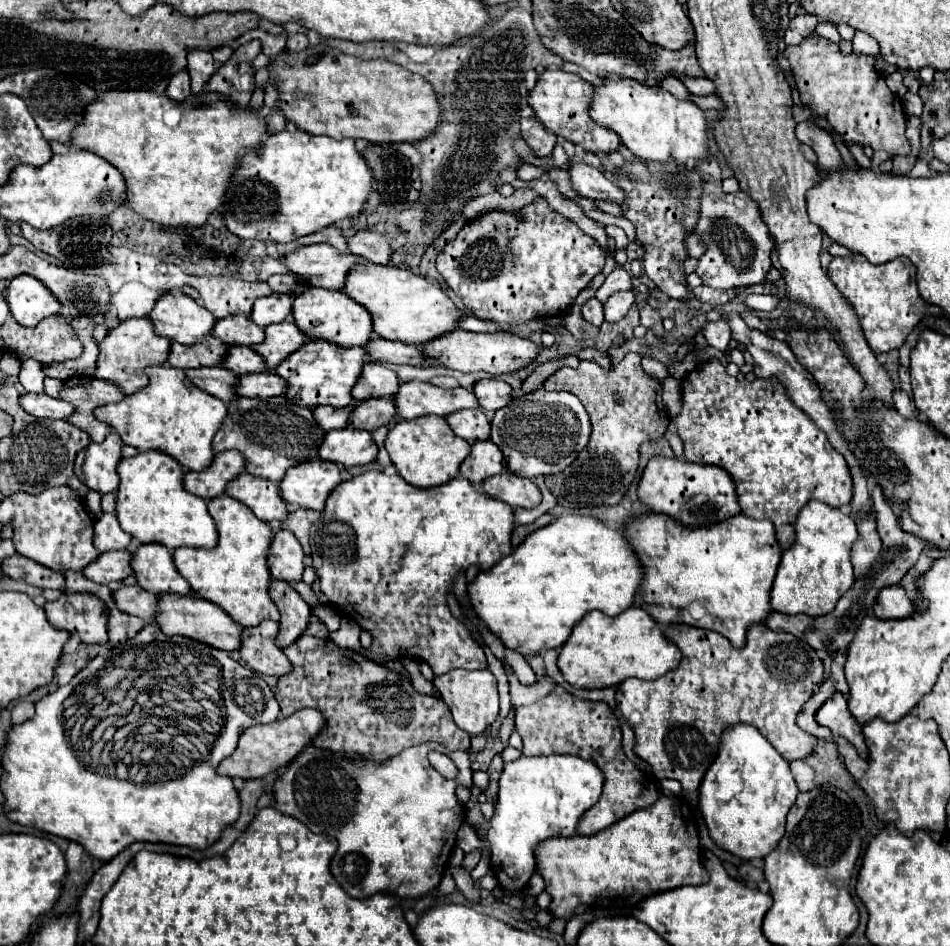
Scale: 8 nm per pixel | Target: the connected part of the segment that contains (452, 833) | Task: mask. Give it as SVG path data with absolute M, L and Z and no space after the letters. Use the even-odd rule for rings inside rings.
M422 743L404 749L400 755L376 765L376 763L354 763L332 751L306 747L288 769L276 779L276 809L296 817L310 831L332 835L338 839L338 851L330 863L330 871L336 881L344 887L350 897L364 899L374 893L392 893L396 897L418 897L438 885L438 867L444 867L450 853L456 847L456 833L464 823L464 807L456 797L456 787L472 787L472 769L468 753L448 751L440 743ZM430 751L448 755L460 769L454 781L444 779L428 761Z

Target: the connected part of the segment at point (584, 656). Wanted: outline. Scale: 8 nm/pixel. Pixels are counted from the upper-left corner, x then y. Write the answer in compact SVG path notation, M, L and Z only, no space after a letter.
M630 607L616 617L604 615L602 611L586 613L562 645L558 667L568 683L594 689L620 685L630 677L658 679L660 675L676 669L680 659L682 651L664 635L652 615L642 607Z

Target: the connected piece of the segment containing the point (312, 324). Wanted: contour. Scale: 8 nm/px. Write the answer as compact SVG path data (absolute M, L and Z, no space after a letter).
M308 287L304 293L300 293L294 299L292 307L294 323L308 335L326 339L336 345L366 345L372 337L372 317L368 311L364 311L364 305L352 301L344 291L338 289L320 289L320 287Z

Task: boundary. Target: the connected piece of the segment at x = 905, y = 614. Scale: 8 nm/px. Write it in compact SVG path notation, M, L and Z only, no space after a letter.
M900 585L884 587L874 603L878 619L908 619L914 615L914 605Z

